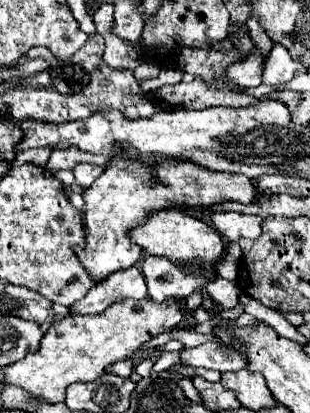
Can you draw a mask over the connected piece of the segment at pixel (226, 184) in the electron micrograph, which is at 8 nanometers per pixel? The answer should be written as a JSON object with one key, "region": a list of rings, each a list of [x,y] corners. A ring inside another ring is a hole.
{"region":[[[121,147],[109,159],[103,175],[99,175],[99,179],[95,179],[95,183],[83,191],[83,199],[85,199],[83,225],[85,225],[85,233],[87,233],[87,245],[75,247],[75,253],[77,253],[79,261],[83,263],[83,267],[87,269],[87,273],[95,281],[101,281],[115,271],[133,267],[139,261],[143,249],[139,245],[133,245],[133,241],[129,239],[129,231],[131,231],[131,227],[137,227],[139,223],[143,223],[143,219],[147,219],[147,215],[153,215],[155,211],[167,209],[171,205],[177,205],[177,207],[211,207],[211,205],[219,205],[223,201],[239,201],[239,203],[247,205],[247,203],[259,201],[261,195],[265,195],[265,193],[255,191],[255,187],[251,187],[251,179],[241,175],[241,173],[213,171],[213,169],[203,167],[199,163],[177,161],[177,159],[147,163],[139,155],[139,151],[135,151],[135,147]]]}

